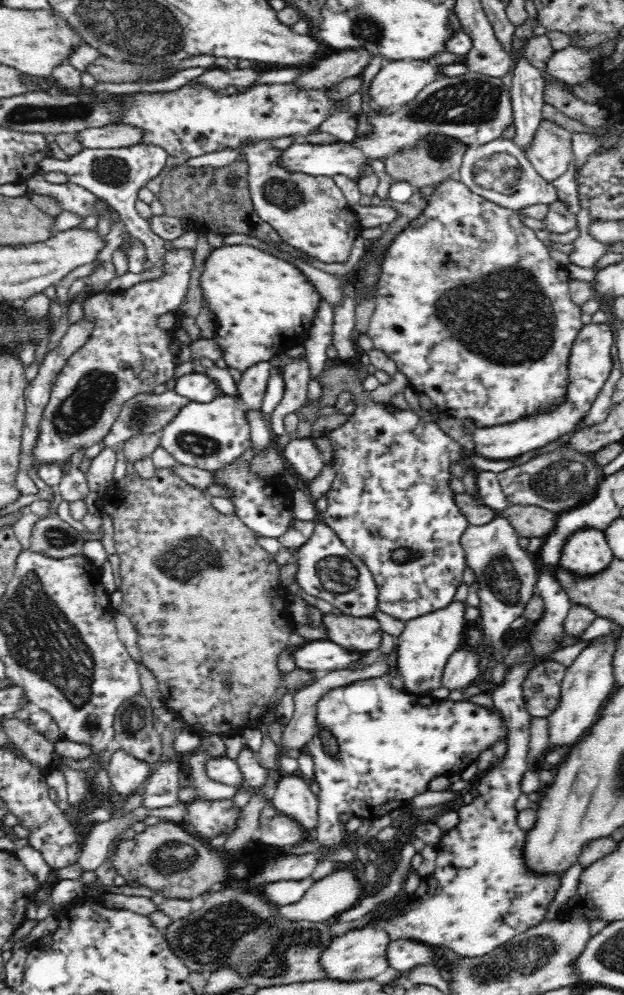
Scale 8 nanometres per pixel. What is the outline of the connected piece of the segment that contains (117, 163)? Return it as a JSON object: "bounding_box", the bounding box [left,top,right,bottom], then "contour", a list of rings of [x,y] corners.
{"bounding_box":[38,143,169,268],"contour":[[[142,143],[127,148],[112,148],[110,150],[82,150],[80,154],[67,160],[57,160],[53,157],[44,158],[38,164],[39,175],[62,173],[68,182],[82,186],[95,194],[98,200],[107,202],[108,206],[118,212],[125,229],[144,244],[147,253],[148,268],[155,267],[167,251],[164,239],[150,231],[148,220],[142,218],[136,211],[135,203],[138,200],[138,190],[146,187],[148,182],[158,176],[167,164],[169,155],[158,146],[143,146]]]}

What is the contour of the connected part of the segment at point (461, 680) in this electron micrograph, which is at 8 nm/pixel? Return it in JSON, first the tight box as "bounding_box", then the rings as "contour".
{"bounding_box":[441,647,482,692],"contour":[[[464,647],[454,652],[442,672],[441,687],[449,692],[464,692],[478,676],[478,664],[482,656]]]}

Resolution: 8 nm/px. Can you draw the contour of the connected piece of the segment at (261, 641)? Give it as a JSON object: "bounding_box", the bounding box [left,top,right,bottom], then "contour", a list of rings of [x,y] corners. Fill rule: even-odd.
{"bounding_box":[94,466,315,736],"contour":[[[175,466],[154,468],[154,474],[150,478],[142,478],[137,472],[133,474],[126,472],[123,486],[115,482],[102,496],[102,500],[94,503],[100,511],[100,516],[110,515],[112,521],[114,546],[120,558],[119,574],[122,579],[123,603],[119,610],[130,619],[134,631],[138,634],[138,647],[142,651],[143,665],[158,682],[158,689],[164,695],[164,703],[175,712],[175,716],[182,717],[196,733],[236,736],[242,730],[256,726],[260,714],[264,714],[270,704],[278,703],[287,690],[295,687],[300,690],[311,684],[315,673],[295,668],[283,676],[284,678],[280,676],[278,656],[288,647],[295,622],[288,612],[289,594],[278,581],[279,564],[274,561],[272,554],[256,543],[255,532],[246,526],[240,517],[220,513],[210,502],[210,497],[178,476],[176,469]],[[226,682],[232,684],[230,690],[224,686]]]}

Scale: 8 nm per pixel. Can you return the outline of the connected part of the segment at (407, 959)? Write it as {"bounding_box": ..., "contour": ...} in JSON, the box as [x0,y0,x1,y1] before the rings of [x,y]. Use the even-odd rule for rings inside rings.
{"bounding_box":[386,940,439,973],"contour":[[[412,940],[390,941],[386,948],[388,966],[400,973],[408,972],[418,964],[439,961],[435,948]]]}

